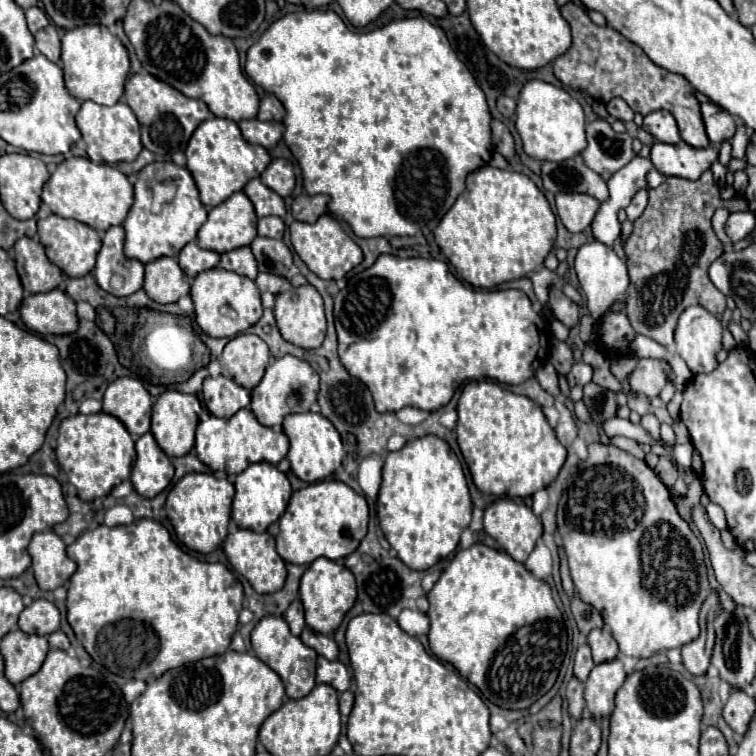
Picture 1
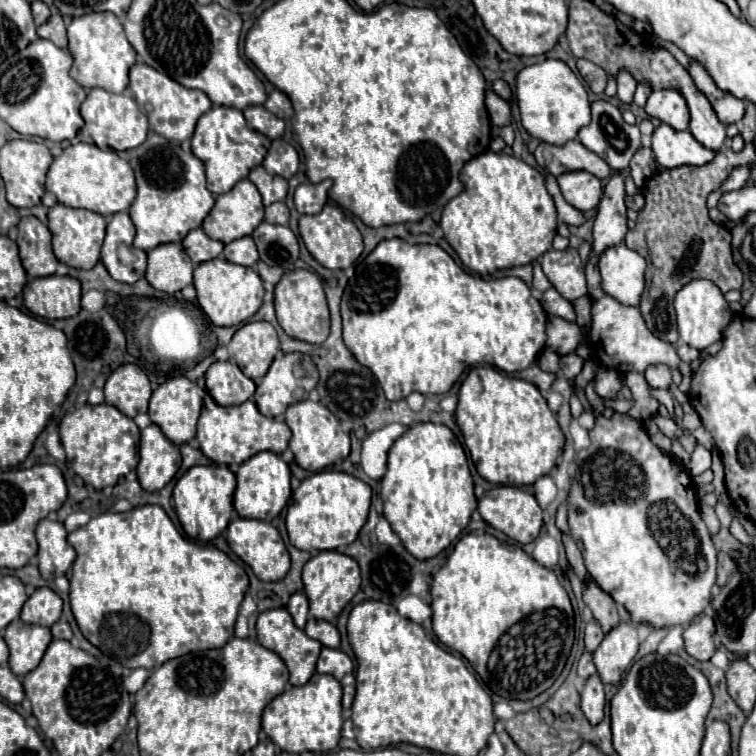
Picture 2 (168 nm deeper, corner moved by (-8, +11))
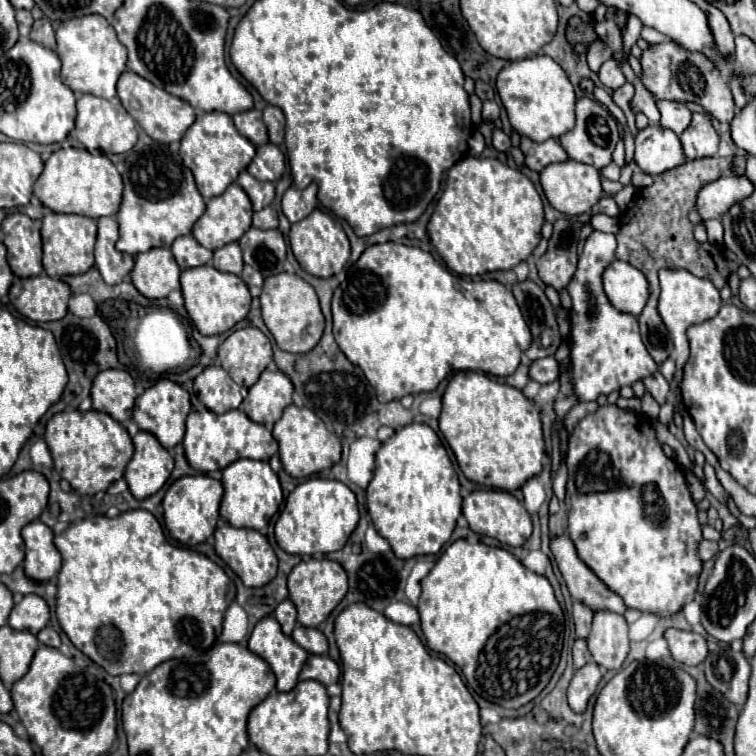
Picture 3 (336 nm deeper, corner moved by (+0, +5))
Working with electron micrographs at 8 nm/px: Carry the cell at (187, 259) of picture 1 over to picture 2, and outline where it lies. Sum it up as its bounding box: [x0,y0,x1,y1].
[182,228,224,264]

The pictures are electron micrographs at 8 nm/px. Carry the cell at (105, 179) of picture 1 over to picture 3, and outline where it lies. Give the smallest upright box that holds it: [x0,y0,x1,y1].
[34,148,122,218]

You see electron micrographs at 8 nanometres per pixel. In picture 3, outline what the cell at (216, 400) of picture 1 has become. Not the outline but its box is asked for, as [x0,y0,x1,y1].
[193,366,242,414]

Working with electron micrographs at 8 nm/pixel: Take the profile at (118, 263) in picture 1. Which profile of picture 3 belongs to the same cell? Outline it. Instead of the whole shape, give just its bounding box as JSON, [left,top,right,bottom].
[96,216,134,284]

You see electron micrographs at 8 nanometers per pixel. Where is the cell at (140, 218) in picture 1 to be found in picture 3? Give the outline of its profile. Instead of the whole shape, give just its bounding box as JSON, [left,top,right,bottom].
[116,132,206,256]

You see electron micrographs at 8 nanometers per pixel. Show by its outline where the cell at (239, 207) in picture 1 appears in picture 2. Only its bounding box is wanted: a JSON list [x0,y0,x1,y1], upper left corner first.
[202,178,264,244]

